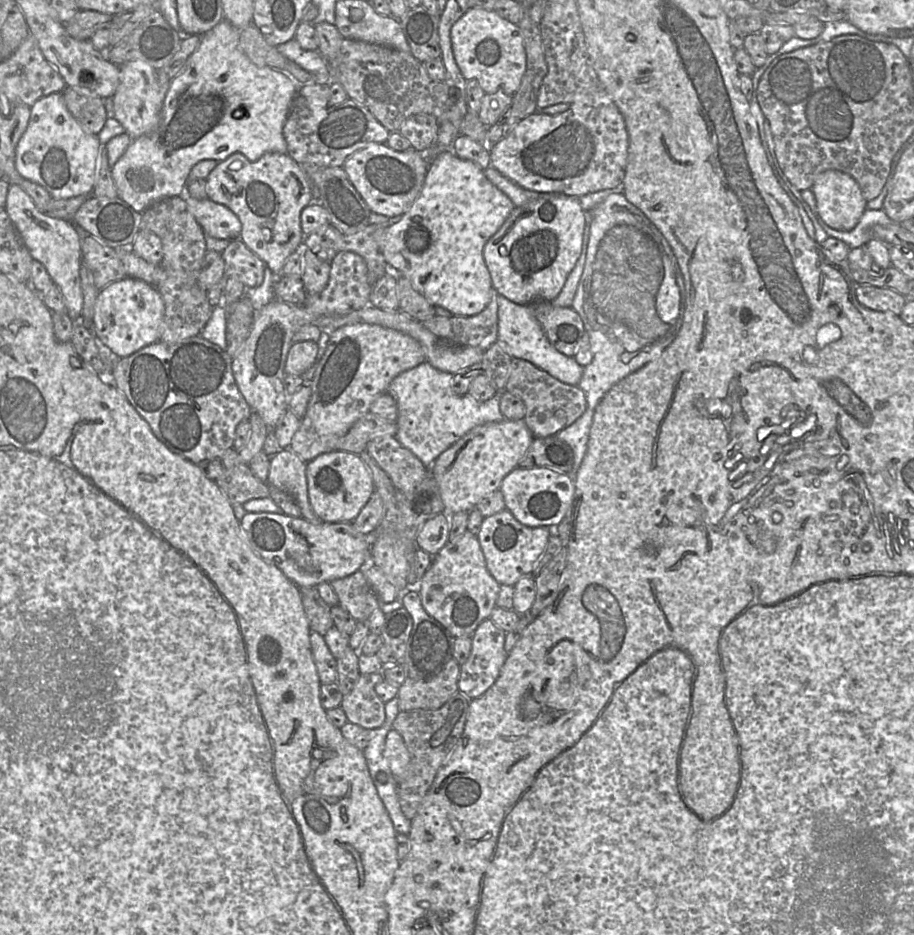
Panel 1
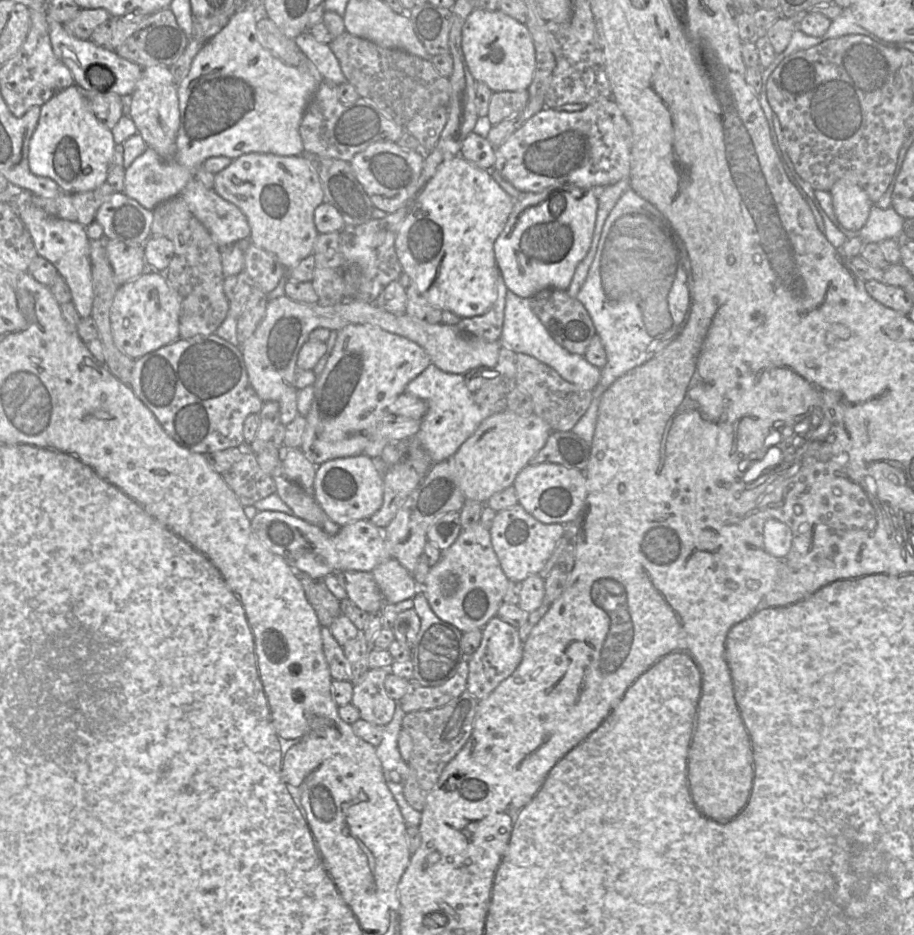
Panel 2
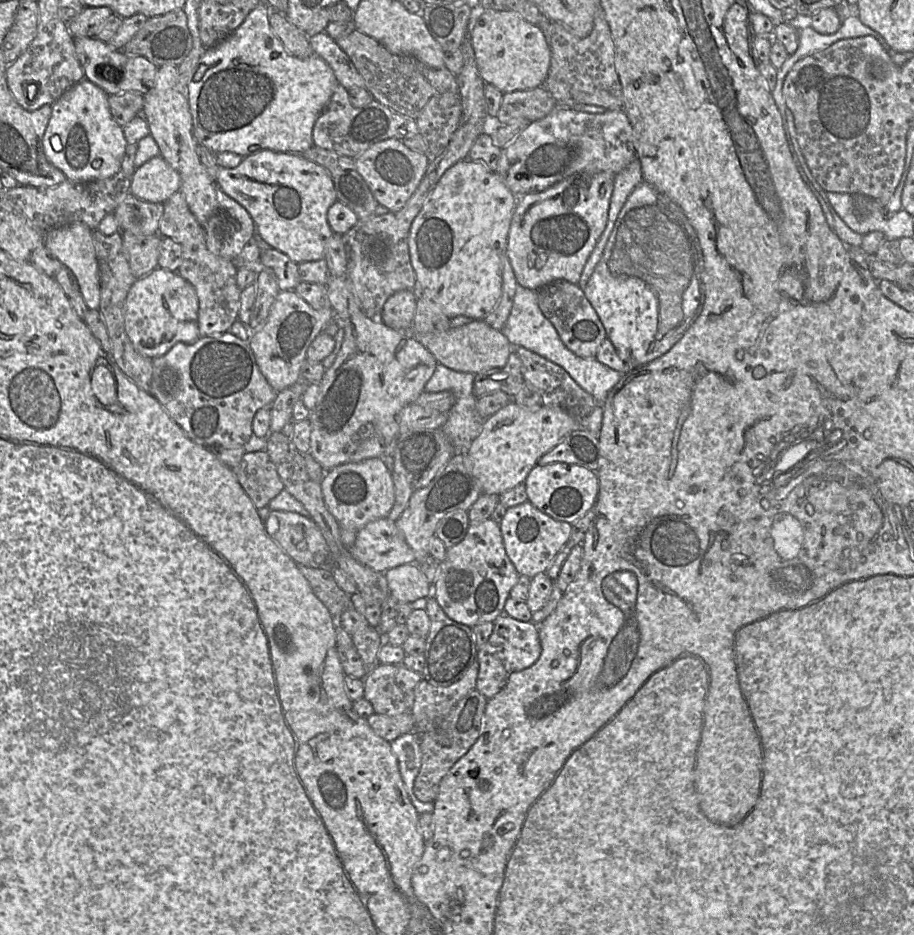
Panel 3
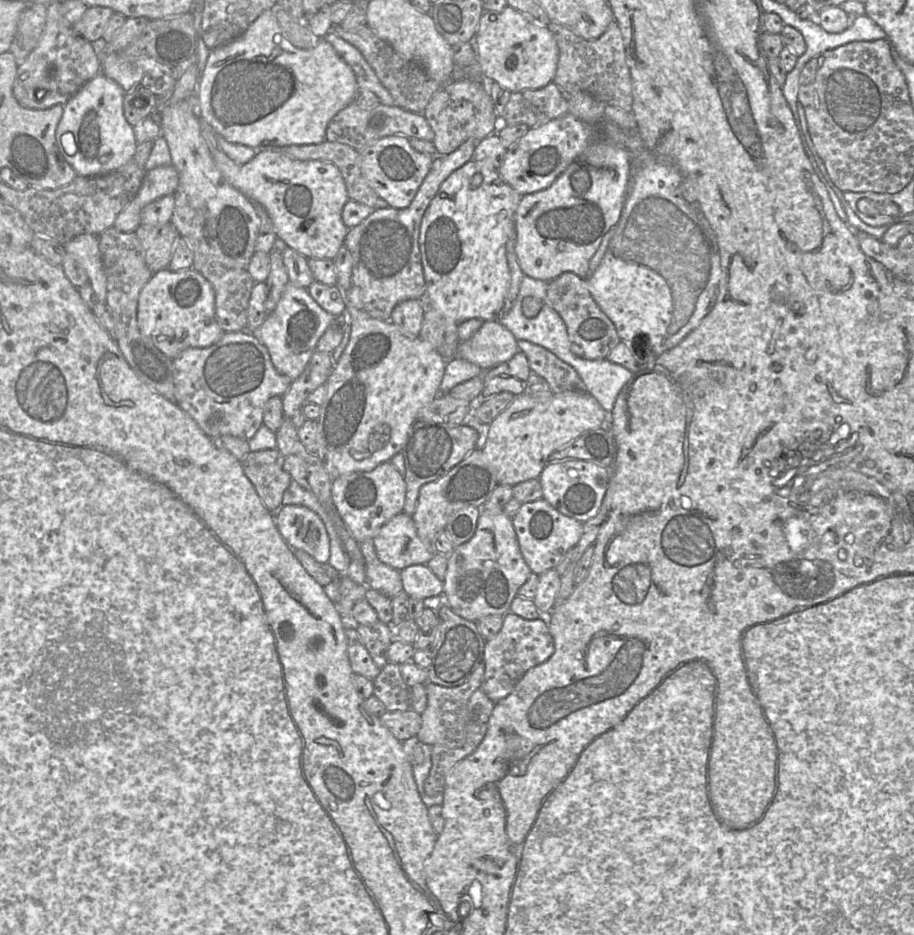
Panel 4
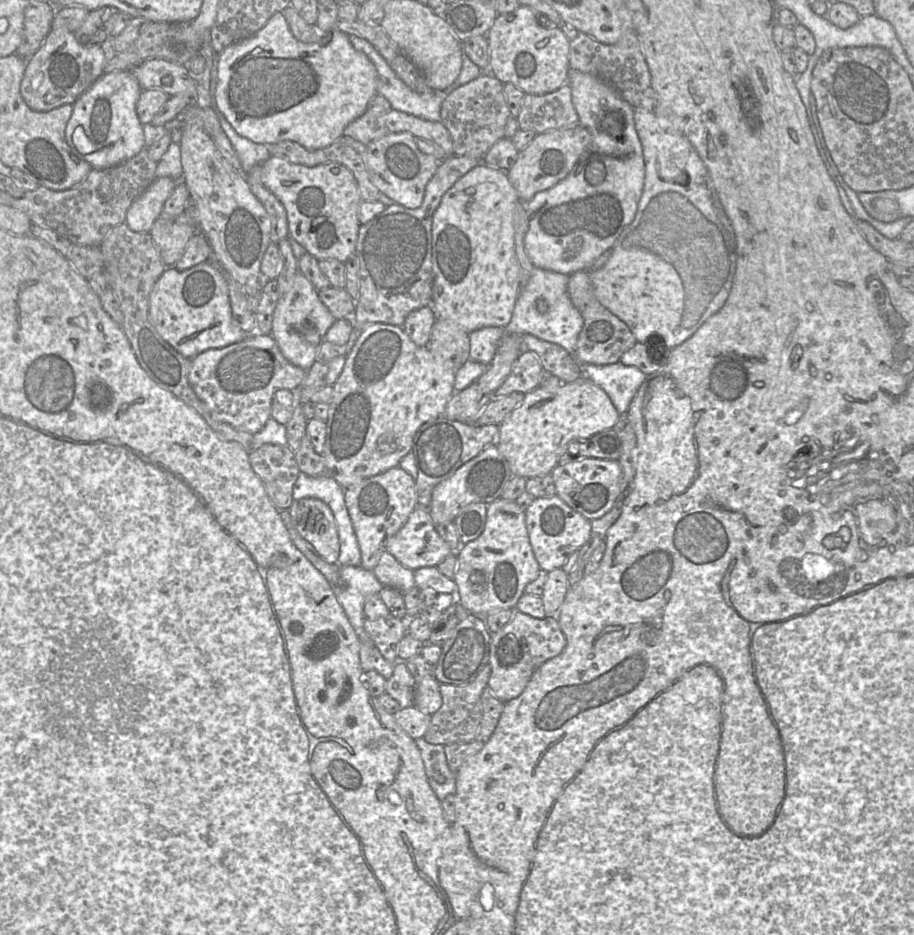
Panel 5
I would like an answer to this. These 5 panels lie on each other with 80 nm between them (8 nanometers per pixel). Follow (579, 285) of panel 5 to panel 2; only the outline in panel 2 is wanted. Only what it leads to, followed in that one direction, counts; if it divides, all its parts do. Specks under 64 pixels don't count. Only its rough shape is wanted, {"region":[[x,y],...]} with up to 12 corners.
{"region":[[543,289],[529,300],[554,341],[584,356],[597,334],[566,290]]}

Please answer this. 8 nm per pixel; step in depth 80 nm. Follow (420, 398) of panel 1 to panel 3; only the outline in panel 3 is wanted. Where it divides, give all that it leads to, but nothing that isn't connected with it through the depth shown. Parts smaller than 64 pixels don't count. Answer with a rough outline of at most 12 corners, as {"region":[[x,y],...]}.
{"region":[[438,363],[424,388],[449,391],[454,404],[441,430],[465,452],[485,421],[473,373]]}

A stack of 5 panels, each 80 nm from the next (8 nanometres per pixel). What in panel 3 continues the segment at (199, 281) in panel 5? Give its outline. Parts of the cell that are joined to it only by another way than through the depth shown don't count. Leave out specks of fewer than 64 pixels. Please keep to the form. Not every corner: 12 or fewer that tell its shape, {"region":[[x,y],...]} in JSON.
{"region":[[163,268],[136,279],[124,304],[143,356],[192,343],[199,301]]}

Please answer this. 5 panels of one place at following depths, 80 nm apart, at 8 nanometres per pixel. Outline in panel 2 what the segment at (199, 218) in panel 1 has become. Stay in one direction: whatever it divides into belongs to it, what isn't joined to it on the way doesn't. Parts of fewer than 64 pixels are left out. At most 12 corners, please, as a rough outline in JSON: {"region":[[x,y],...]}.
{"region":[[192,178],[180,196],[219,248],[249,240],[245,215]]}

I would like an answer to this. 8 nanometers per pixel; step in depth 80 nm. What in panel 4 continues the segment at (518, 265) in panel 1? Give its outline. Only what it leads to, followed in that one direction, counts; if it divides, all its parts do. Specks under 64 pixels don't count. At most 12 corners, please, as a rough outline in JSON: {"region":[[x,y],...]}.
{"region":[[598,141],[521,197],[525,276],[588,278],[622,215],[632,154]]}

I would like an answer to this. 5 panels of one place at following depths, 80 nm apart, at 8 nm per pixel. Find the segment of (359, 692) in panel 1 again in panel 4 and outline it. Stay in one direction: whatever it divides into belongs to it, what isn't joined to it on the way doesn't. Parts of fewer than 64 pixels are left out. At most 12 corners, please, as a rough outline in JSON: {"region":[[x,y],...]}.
{"region":[[385,664],[373,696],[386,711],[410,708],[410,687],[399,664]]}

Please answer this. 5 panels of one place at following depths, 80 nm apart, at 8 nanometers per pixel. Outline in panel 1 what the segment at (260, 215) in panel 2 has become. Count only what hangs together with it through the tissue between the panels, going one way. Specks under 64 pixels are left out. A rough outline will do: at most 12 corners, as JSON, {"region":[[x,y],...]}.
{"region":[[240,153],[206,178],[207,198],[280,275],[303,243],[309,177],[287,154]]}

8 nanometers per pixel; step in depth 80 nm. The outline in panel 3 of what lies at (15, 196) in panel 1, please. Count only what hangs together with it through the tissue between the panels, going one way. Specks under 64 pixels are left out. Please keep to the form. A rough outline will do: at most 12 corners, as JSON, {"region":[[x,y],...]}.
{"region":[[74,223],[44,246],[75,275],[88,309],[100,304],[93,232]]}

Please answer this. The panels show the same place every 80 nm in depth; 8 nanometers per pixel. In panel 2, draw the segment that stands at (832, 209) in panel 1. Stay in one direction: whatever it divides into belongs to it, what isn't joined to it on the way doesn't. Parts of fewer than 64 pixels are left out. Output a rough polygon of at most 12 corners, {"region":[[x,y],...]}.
{"region":[[838,180],[829,192],[837,226],[861,229],[875,205]]}

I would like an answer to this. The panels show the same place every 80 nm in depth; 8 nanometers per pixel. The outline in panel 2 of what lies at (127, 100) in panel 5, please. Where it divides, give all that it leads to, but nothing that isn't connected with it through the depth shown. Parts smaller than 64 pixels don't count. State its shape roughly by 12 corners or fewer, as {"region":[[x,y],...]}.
{"region":[[74,84],[40,107],[29,169],[105,183],[115,147]]}

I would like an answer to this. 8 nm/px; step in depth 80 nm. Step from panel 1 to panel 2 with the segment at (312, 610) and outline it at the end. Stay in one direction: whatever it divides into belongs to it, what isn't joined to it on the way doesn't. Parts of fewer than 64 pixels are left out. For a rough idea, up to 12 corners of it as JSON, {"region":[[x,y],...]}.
{"region":[[301,575],[321,628],[340,615],[340,600],[324,578]]}

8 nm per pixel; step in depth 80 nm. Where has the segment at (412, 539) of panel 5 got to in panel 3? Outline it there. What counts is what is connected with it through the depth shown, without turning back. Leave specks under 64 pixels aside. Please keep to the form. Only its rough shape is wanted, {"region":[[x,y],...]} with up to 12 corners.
{"region":[[395,521],[369,522],[349,552],[378,573],[416,563]]}

